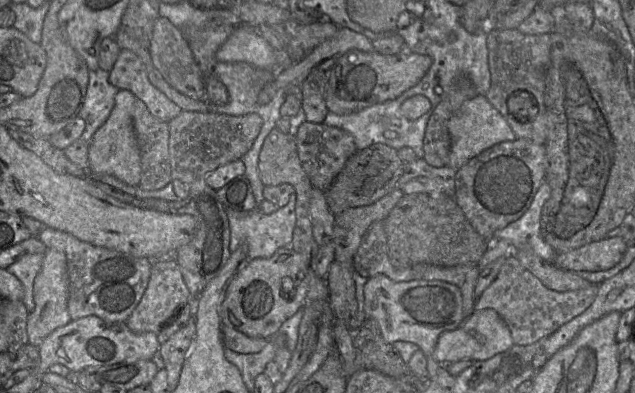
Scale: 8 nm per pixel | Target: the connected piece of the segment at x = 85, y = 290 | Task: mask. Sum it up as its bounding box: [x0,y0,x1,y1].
[36,227,153,323]

